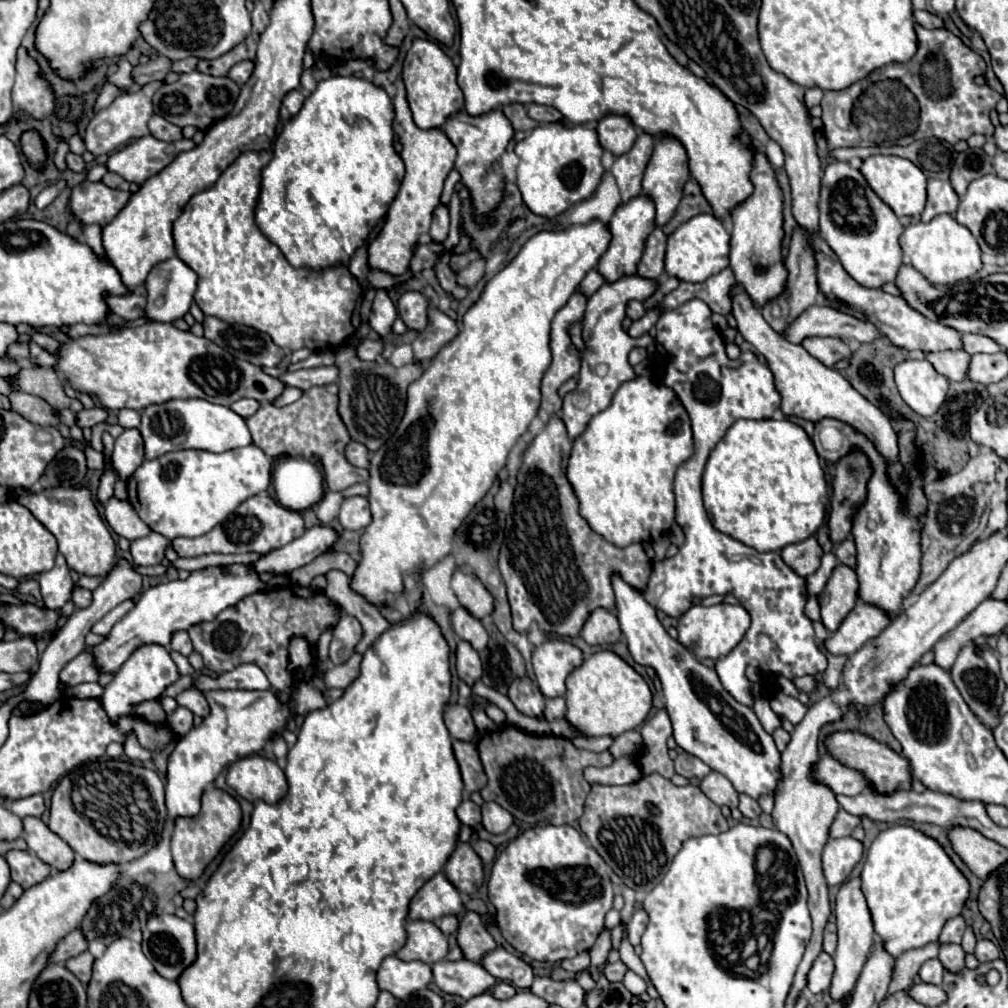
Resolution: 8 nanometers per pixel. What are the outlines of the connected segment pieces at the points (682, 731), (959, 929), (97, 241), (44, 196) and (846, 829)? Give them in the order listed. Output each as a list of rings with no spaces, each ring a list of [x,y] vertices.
[[[619,574],[611,576],[611,584],[621,632],[627,640],[633,660],[637,664],[651,666],[661,678],[665,708],[673,724],[675,742],[685,752],[721,772],[737,792],[755,800],[765,794],[775,794],[781,780],[781,754],[773,738],[763,730],[755,712],[729,696],[715,670],[703,666],[687,648],[683,648],[665,632],[657,620],[655,608],[641,596],[637,588],[629,586]]]
[[[955,916],[955,918],[947,920],[947,924],[943,926],[943,932],[941,932],[941,936],[939,936],[939,942],[959,944],[959,942],[961,942],[961,936],[963,936],[963,930],[965,930],[965,920],[963,920],[963,916]]]
[[[99,225],[85,226],[82,230],[81,240],[86,242],[98,256],[106,258],[106,253],[102,244],[102,228]]]
[[[60,179],[51,188],[44,189],[35,199],[34,204],[38,209],[46,208],[53,200],[59,195],[59,193],[66,187],[66,182]]]
[[[839,810],[839,814],[837,814],[837,818],[835,818],[829,834],[831,834],[831,838],[849,836],[849,834],[853,832],[853,828],[859,826],[859,824],[861,824],[861,818],[859,818],[859,816],[853,816],[853,814],[849,814],[849,812]]]

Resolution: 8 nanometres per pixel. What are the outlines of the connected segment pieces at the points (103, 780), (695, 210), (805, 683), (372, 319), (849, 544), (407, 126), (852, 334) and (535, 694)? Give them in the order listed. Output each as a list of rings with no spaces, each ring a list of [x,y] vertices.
[[[121,760],[89,762],[69,772],[57,784],[49,810],[51,810],[51,816],[47,826],[51,828],[51,832],[63,838],[73,848],[75,854],[79,854],[83,860],[89,860],[93,864],[123,866],[139,860],[161,842],[161,832],[167,822],[165,788],[161,778],[149,768],[127,764]]]
[[[697,194],[697,196],[683,196],[683,200],[679,202],[677,210],[675,210],[675,216],[663,226],[663,230],[667,234],[671,234],[677,226],[681,226],[683,222],[687,222],[689,218],[697,216],[697,214],[703,214],[703,212],[711,212],[711,204],[707,202],[707,198],[703,194]]]
[[[815,676],[795,678],[795,686],[797,686],[799,690],[803,690],[805,694],[811,694],[811,692],[815,692],[815,688],[817,688],[817,678],[815,678]]]
[[[379,288],[375,298],[373,298],[373,308],[371,308],[371,316],[369,316],[369,324],[371,328],[381,334],[387,336],[391,332],[391,326],[397,318],[397,308],[393,304],[393,300],[389,298],[387,290]]]
[[[851,538],[843,540],[837,548],[835,548],[835,556],[839,558],[841,564],[849,566],[849,568],[855,568],[855,544]]]
[[[401,78],[395,80],[395,88],[397,88],[397,92],[395,92],[395,98],[393,98],[393,106],[395,106],[393,130],[403,144],[401,158],[405,162],[405,176],[401,180],[399,194],[395,196],[393,204],[389,208],[387,222],[385,222],[381,234],[375,238],[375,242],[369,244],[369,266],[379,268],[379,270],[389,272],[389,274],[403,274],[409,268],[409,262],[413,258],[419,236],[429,232],[433,210],[439,204],[443,182],[453,168],[457,152],[455,152],[455,146],[451,144],[451,140],[447,140],[447,134],[441,128],[423,130],[423,128],[415,126]]]
[[[819,291],[816,303],[811,308],[807,308],[803,314],[799,314],[787,326],[783,336],[789,342],[801,344],[805,338],[813,338],[813,336],[837,336],[847,342],[871,342],[873,338],[881,336],[871,322],[857,320],[849,314],[837,312],[827,304],[821,305],[821,302],[827,302],[822,297],[825,296]]]
[[[519,678],[509,686],[509,698],[519,712],[525,716],[543,716],[545,696],[539,692],[537,684],[529,678]]]

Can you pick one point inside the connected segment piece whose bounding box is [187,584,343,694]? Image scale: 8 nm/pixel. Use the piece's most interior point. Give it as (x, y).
(248, 632)

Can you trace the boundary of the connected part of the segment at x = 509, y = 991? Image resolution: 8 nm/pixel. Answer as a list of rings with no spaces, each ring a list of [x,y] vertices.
[[[497,982],[493,986],[493,996],[499,998],[499,1000],[507,1000],[507,998],[515,996],[515,988],[509,982]]]

